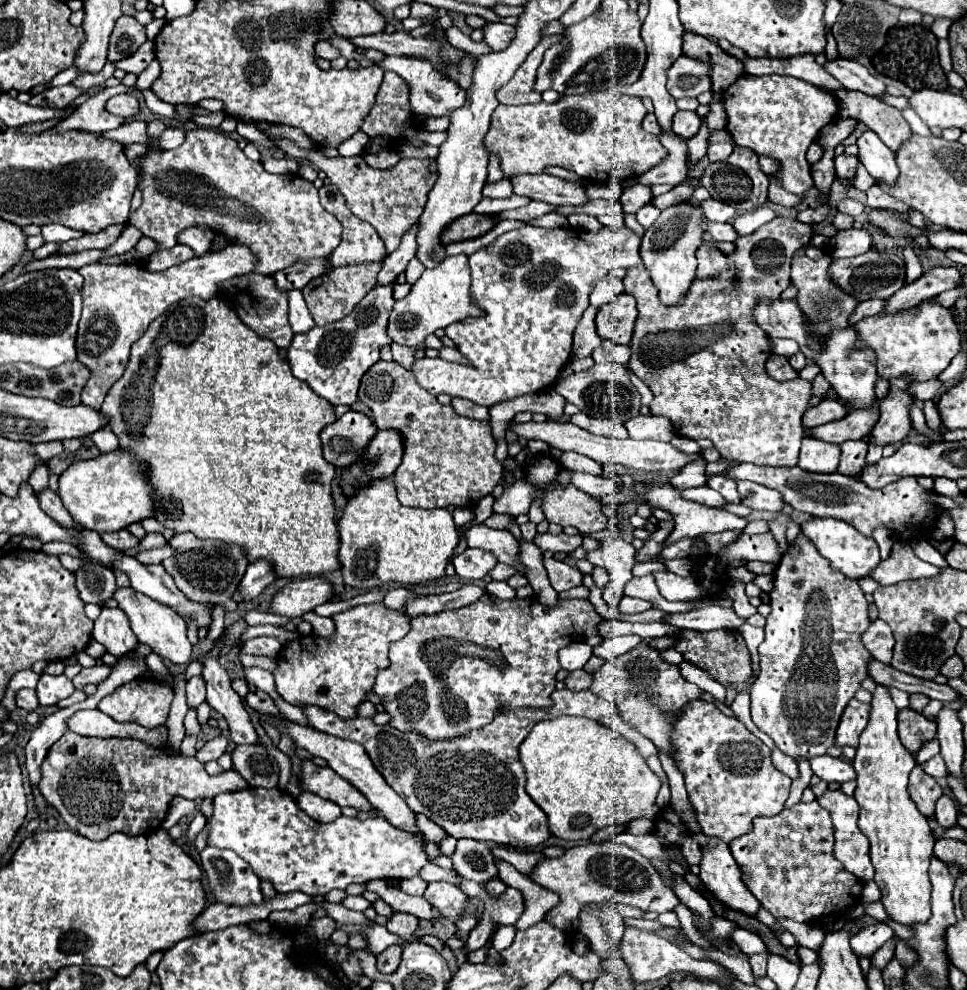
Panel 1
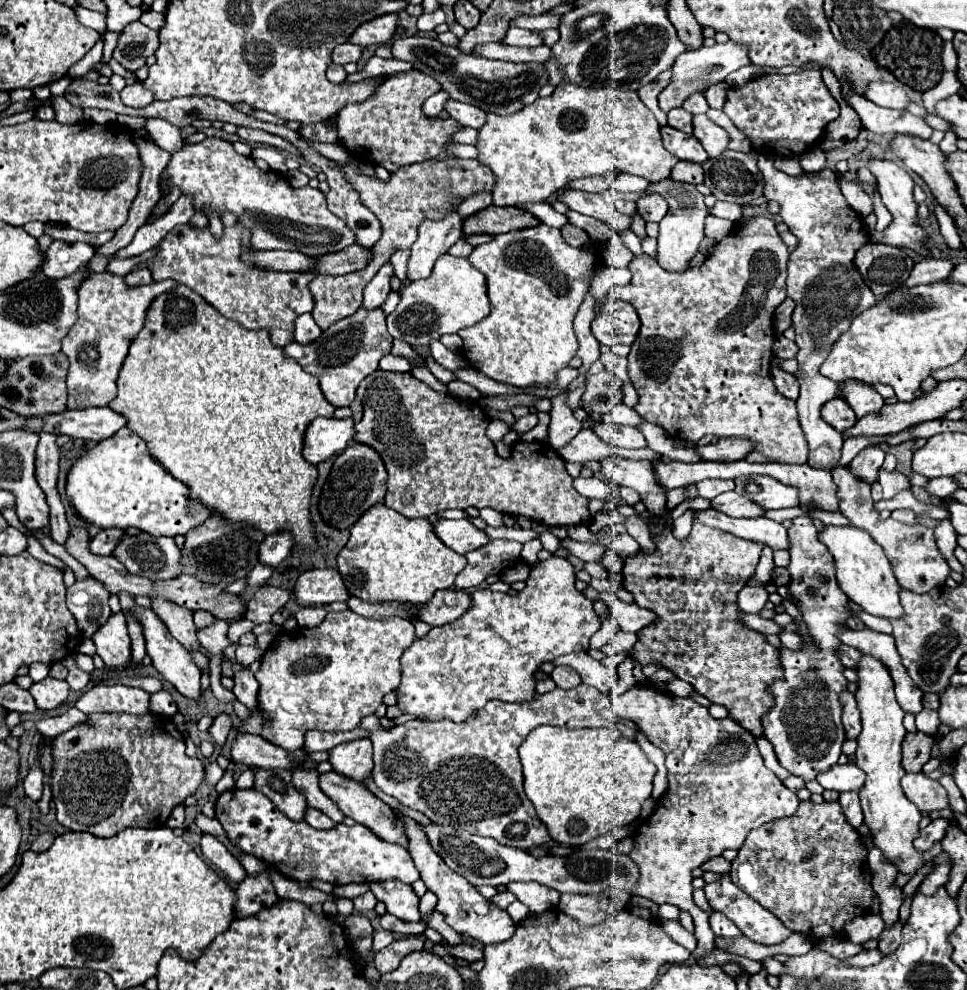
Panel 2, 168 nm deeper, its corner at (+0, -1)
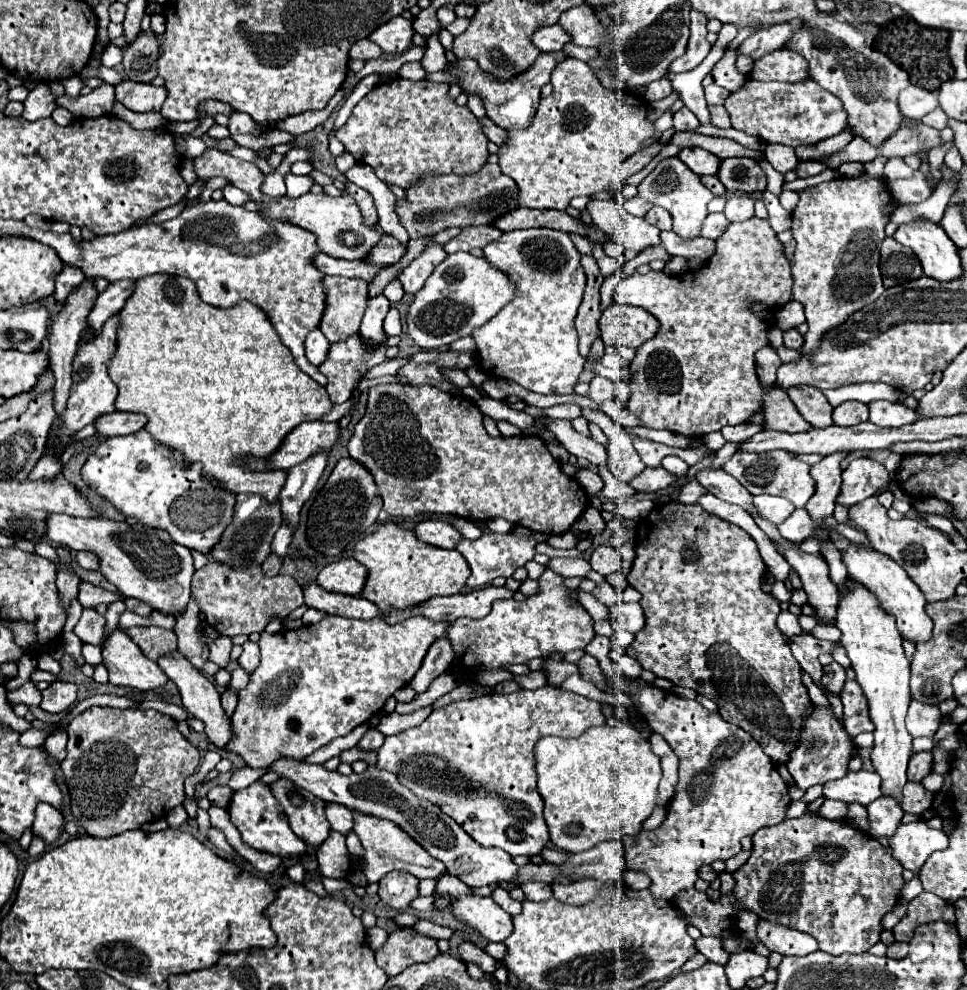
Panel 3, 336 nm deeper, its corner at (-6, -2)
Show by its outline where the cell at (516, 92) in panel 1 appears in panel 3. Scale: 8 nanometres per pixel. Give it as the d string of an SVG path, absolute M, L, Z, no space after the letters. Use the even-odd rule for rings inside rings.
M563 51L541 53L539 59L531 67L527 67L527 71L523 71L523 75L515 75L515 79L509 79L509 83L499 83L499 79L491 79L487 71L483 71L479 63L475 63L475 59L457 59L455 63L447 63L445 73L453 75L459 81L459 87L467 97L479 97L483 101L487 117L495 125L503 129L521 129L531 123L541 99L541 87L549 83L551 71L555 69L557 61L563 57L565 57Z

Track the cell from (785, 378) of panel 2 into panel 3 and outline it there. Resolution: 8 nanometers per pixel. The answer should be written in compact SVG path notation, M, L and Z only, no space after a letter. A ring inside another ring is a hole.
M793 387L787 391L789 399L795 403L799 413L813 425L813 427L829 427L833 423L831 411L833 407L825 399L825 395L815 387Z

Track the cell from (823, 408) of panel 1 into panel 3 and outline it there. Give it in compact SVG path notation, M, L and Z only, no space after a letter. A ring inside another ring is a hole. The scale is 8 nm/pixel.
M845 401L833 409L833 423L843 427L863 423L867 421L867 417L869 417L869 409L865 403L859 403L859 401Z

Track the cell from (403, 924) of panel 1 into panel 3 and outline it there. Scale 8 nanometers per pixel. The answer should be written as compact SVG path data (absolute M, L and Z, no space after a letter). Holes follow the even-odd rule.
M391 871L379 881L379 897L385 905L403 911L409 909L411 901L419 897L419 879L403 871Z

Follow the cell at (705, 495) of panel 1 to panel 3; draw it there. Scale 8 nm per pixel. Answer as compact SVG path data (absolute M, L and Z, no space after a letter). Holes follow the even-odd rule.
M755 495L753 497L753 505L755 505L755 511L763 519L771 521L773 525L783 523L793 513L793 509L795 509L795 507L791 507L791 503L787 499L771 497L771 495Z

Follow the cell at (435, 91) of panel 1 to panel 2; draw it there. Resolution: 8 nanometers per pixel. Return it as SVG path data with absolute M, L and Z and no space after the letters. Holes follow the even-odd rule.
M447 100L445 110L449 112L449 116L459 120L463 126L469 126L469 128L475 128L475 130L479 130L487 120L487 114L483 110L479 110L477 106L469 106L465 102Z

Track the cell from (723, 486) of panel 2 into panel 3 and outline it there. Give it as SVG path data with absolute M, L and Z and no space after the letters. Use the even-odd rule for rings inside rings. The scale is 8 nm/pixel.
M703 469L695 475L695 479L699 479L709 493L713 493L715 497L719 497L727 503L741 505L743 509L753 507L751 505L751 493L745 487L741 487L739 481L731 479L731 475L727 475L723 469L719 469L719 471Z

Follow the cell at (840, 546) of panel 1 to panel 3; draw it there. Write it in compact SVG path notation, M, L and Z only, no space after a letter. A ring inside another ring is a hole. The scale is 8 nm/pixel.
M851 543L845 551L841 551L843 563L847 567L847 579L853 583L863 585L867 591L871 591L881 609L887 611L887 615L893 615L897 619L899 633L909 641L927 641L933 631L933 621L925 613L925 597L919 591L919 587L909 579L909 575L887 555L879 555L879 551L861 547Z

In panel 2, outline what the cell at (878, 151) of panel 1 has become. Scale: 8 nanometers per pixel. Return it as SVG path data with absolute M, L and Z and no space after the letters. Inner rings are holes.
M871 160L869 162L869 170L871 174L877 178L877 186L883 198L883 204L887 206L887 210L893 216L893 222L883 230L883 232L875 232L873 240L879 244L889 244L889 246L899 246L899 248L909 248L921 256L929 256L929 246L927 246L927 230L921 228L917 224L917 204L913 200L913 178L897 164L891 160Z

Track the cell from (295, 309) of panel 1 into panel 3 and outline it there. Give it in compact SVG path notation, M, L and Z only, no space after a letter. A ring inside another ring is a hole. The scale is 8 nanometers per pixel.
M319 329L311 331L311 333L307 335L307 341L305 341L305 355L307 355L307 359L309 359L313 365L321 365L321 363L325 361L325 357L327 357L329 345L331 345L331 343L327 343L327 337L325 337Z

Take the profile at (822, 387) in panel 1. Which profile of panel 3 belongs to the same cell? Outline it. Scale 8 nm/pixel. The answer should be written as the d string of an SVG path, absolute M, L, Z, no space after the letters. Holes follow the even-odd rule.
M863 173L855 179L839 177L829 183L821 183L815 187L805 187L797 191L799 203L793 215L791 233L797 241L797 249L793 255L793 299L805 307L805 317L809 331L803 343L803 355L813 355L823 341L823 335L831 331L831 327L839 327L839 323L847 321L853 311L861 311L865 305L873 303L885 291L879 271L879 245L885 237L885 223L887 217L881 213L885 201L889 201L889 189L885 179L873 179L871 175Z

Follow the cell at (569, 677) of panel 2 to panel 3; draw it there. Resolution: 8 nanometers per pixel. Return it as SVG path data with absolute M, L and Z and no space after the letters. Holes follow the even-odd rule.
M551 655L551 657L547 657L543 669L547 671L547 681L549 681L549 685L553 685L553 687L559 687L569 675L579 673L577 665L563 663L563 659L561 659L559 655Z

